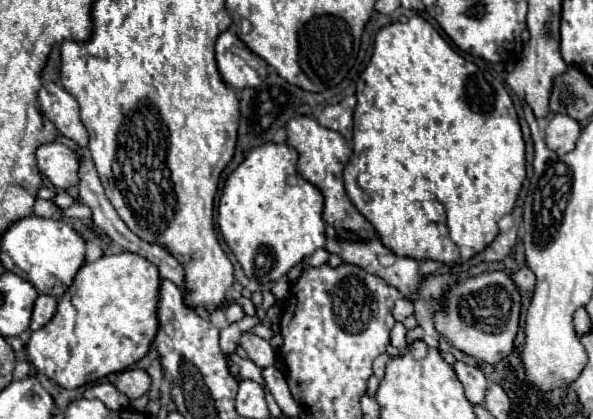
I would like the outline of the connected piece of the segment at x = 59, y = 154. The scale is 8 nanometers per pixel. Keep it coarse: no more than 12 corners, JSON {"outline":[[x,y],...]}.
{"outline":[[59,141],[37,149],[57,189],[79,183],[79,157]]}

